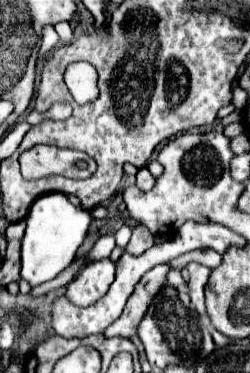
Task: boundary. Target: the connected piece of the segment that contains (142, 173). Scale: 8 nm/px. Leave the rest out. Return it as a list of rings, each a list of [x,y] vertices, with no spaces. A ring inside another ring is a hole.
[[[139,168],[139,172],[137,172],[137,186],[145,192],[145,190],[153,188],[153,184],[155,184],[155,178],[151,176],[151,172],[147,168]]]

